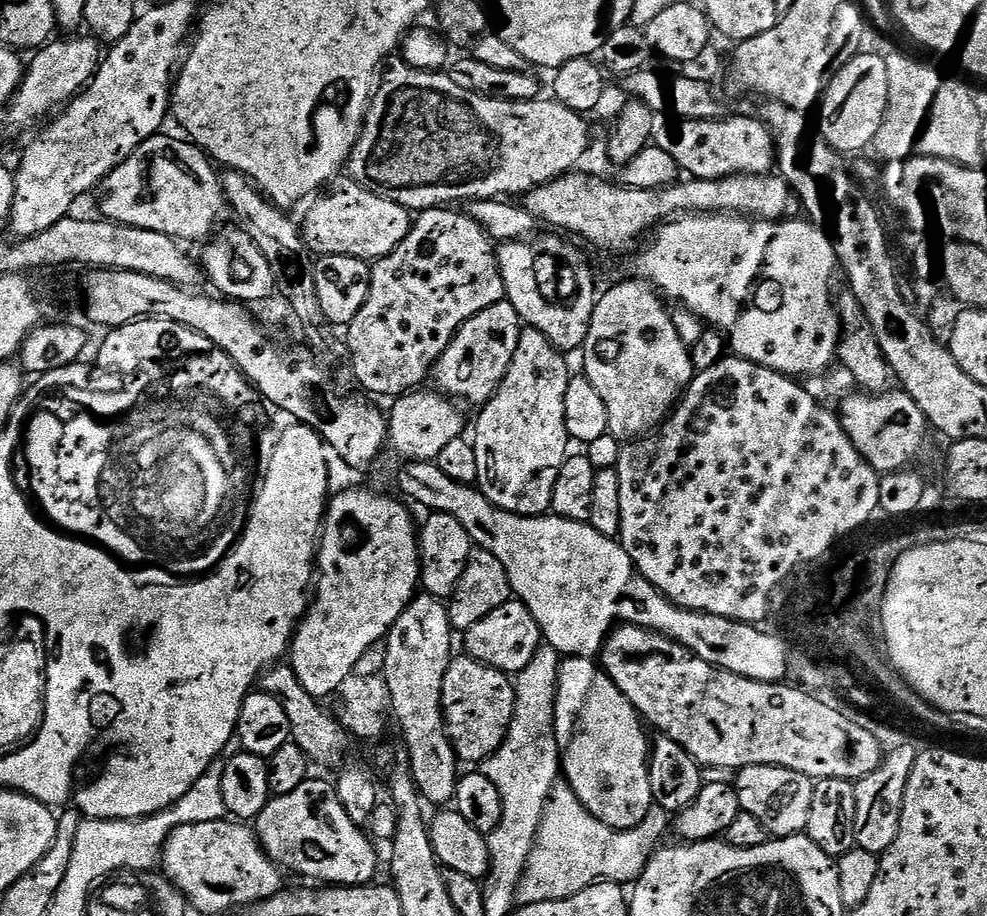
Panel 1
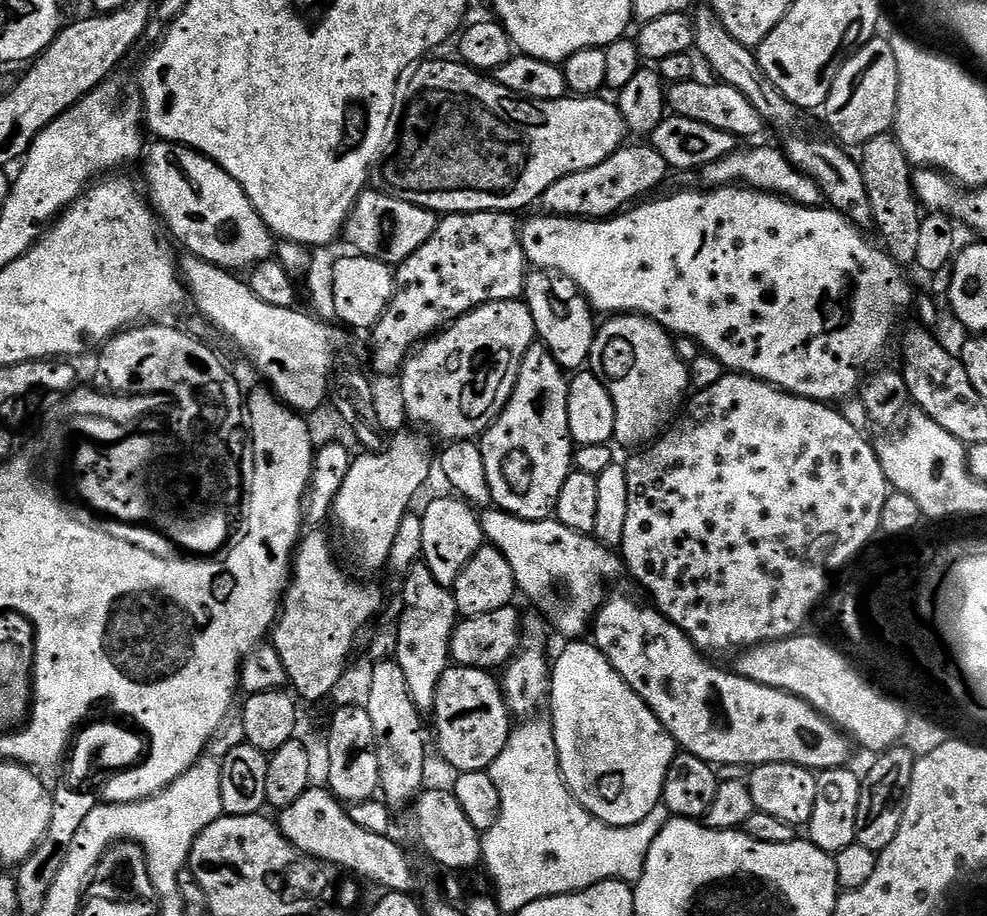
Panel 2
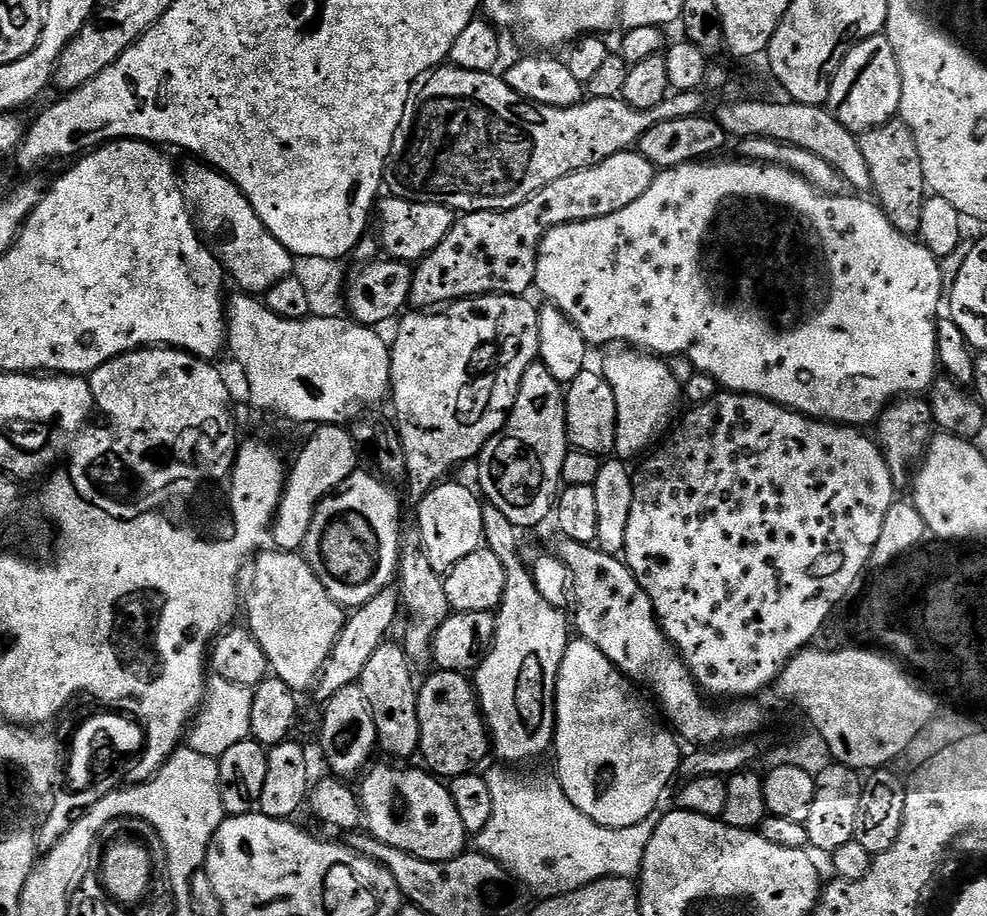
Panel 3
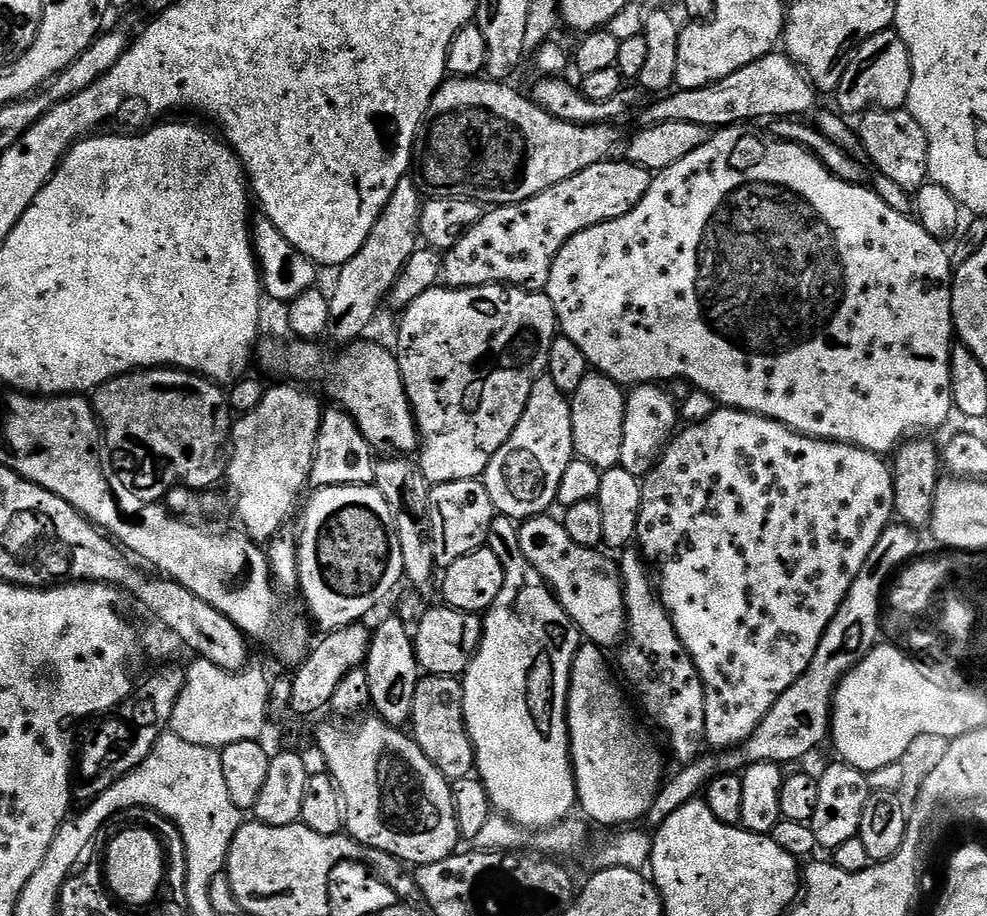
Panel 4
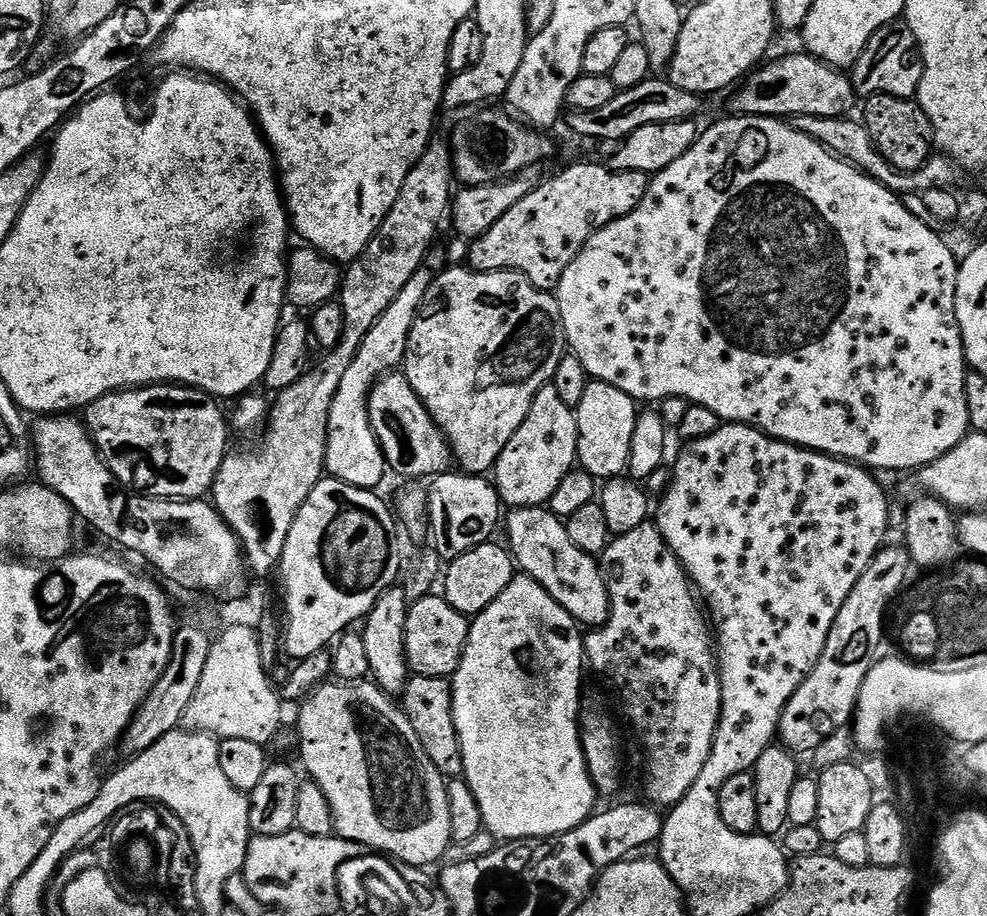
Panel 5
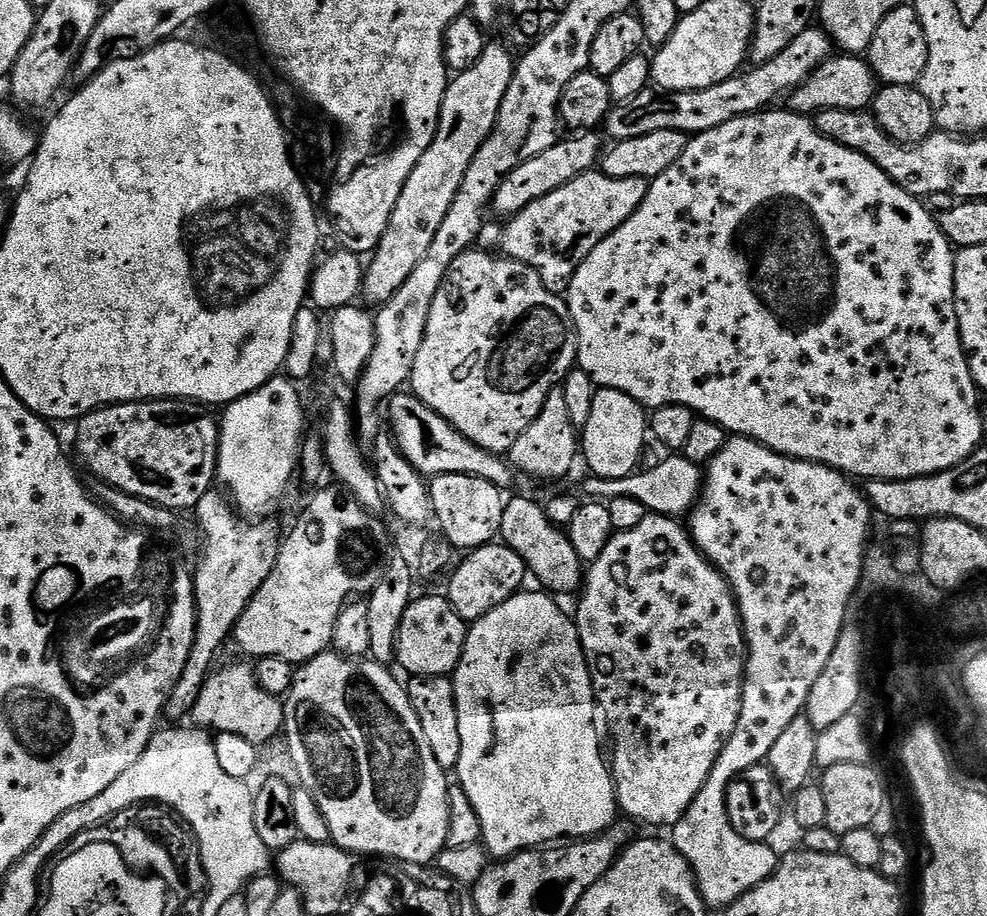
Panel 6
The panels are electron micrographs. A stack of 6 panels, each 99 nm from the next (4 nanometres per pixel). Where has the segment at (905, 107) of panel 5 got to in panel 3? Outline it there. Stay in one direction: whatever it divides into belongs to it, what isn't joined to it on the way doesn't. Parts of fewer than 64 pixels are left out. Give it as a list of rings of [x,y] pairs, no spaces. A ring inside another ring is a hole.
[[[893,118],[882,126],[859,133],[859,137],[862,154],[866,157],[866,166],[870,166],[875,203],[880,205],[881,210],[886,214],[886,218],[890,218],[893,226],[902,230],[902,234],[915,237],[922,226],[922,206],[929,191],[928,183],[924,180],[922,158],[918,158],[918,142],[914,142],[914,134],[910,134],[910,126],[906,126],[904,121],[899,118]]]

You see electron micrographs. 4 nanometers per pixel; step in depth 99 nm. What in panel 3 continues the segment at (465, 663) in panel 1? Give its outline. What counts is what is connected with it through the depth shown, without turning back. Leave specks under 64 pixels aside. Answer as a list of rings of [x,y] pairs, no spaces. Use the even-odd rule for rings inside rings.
[[[439,670],[433,673],[433,676],[422,680],[416,694],[420,727],[419,755],[424,756],[423,763],[440,778],[476,772],[488,752],[490,756],[488,721],[480,711],[480,697],[476,695],[473,681],[465,673]]]

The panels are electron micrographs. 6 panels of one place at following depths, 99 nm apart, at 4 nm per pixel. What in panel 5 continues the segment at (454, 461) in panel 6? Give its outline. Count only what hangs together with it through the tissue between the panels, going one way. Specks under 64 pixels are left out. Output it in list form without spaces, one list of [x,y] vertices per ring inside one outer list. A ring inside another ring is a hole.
[[[389,374],[376,381],[372,392],[369,394],[368,410],[370,426],[373,428],[378,443],[380,443],[387,467],[401,478],[420,482],[423,481],[423,476],[428,476],[427,478],[443,476],[451,469],[448,467],[453,467],[454,457],[451,448],[448,446],[448,441],[444,438],[444,433],[432,420],[426,406],[418,398],[418,394],[414,394],[410,382],[403,374]]]

